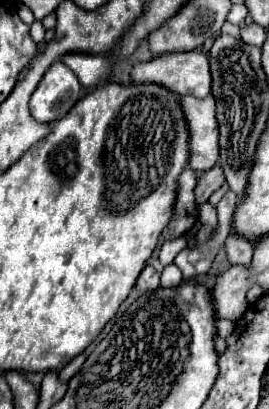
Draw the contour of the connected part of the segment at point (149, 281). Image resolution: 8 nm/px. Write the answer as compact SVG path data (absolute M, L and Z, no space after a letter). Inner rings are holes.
M147 265L143 271L141 271L141 275L139 275L139 279L137 279L137 285L135 285L137 289L141 289L141 291L151 291L151 289L157 289L159 287L159 273L151 267L151 265Z

